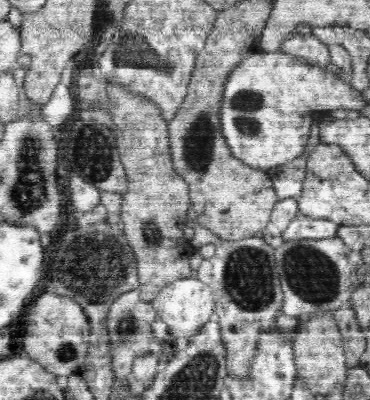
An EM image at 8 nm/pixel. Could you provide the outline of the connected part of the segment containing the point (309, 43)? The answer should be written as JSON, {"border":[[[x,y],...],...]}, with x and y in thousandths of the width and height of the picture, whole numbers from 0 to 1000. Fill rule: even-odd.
{"border":[[[797,78],[762,108],[759,128],[832,150],[832,155],[851,158],[859,165],[881,168],[892,163],[889,115],[859,103],[846,85],[816,93]]]}

